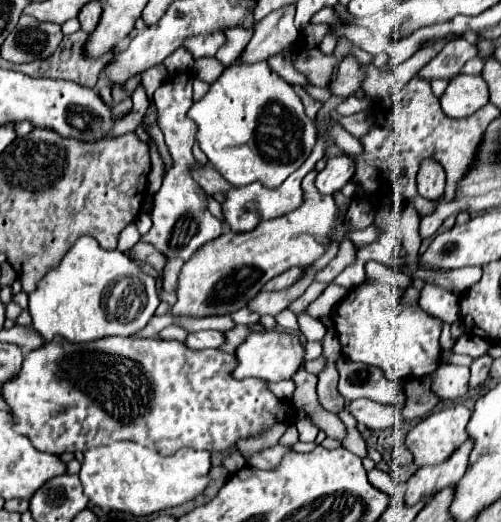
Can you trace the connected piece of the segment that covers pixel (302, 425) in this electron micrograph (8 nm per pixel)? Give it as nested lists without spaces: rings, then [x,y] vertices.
[[[308,415],[297,421],[295,425],[301,442],[313,442],[319,433],[319,429],[313,425]]]

